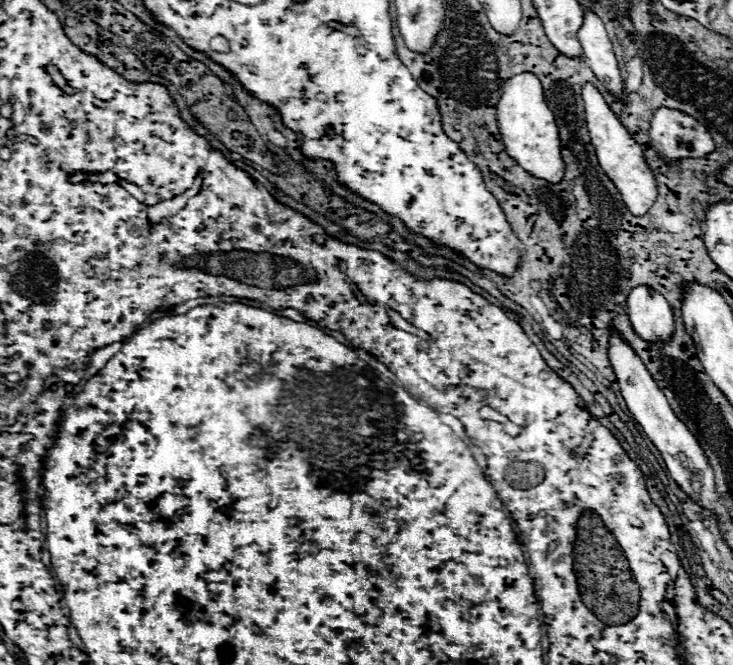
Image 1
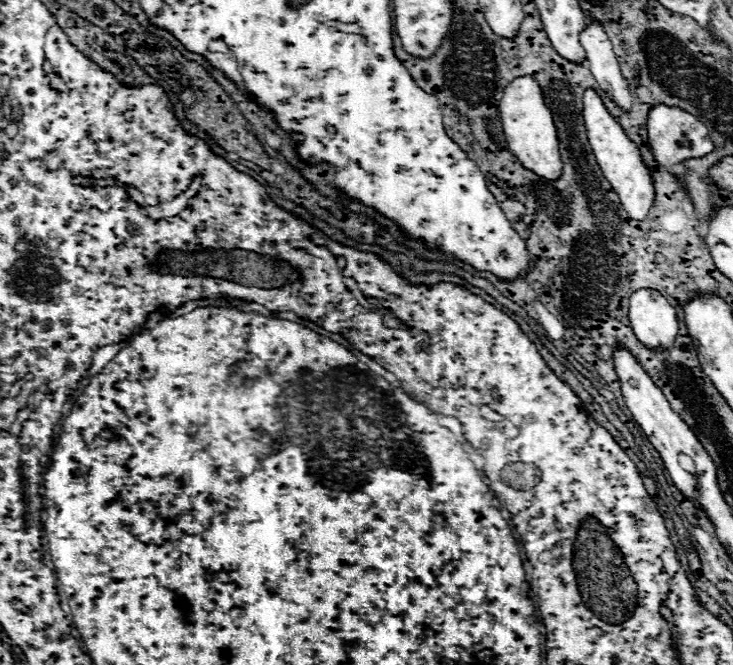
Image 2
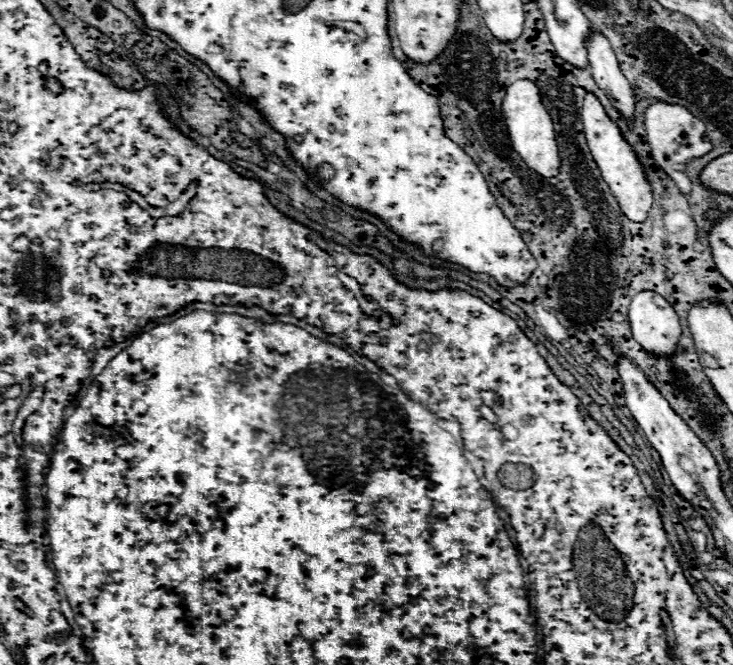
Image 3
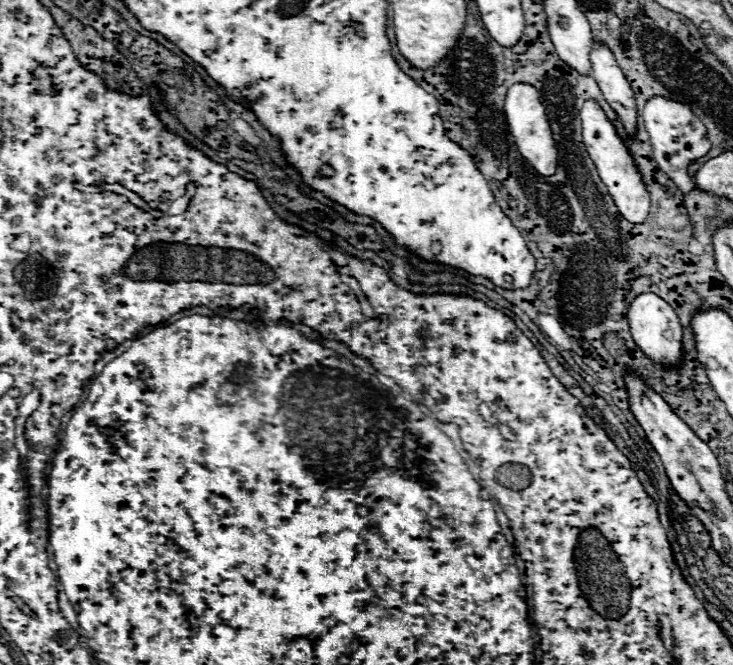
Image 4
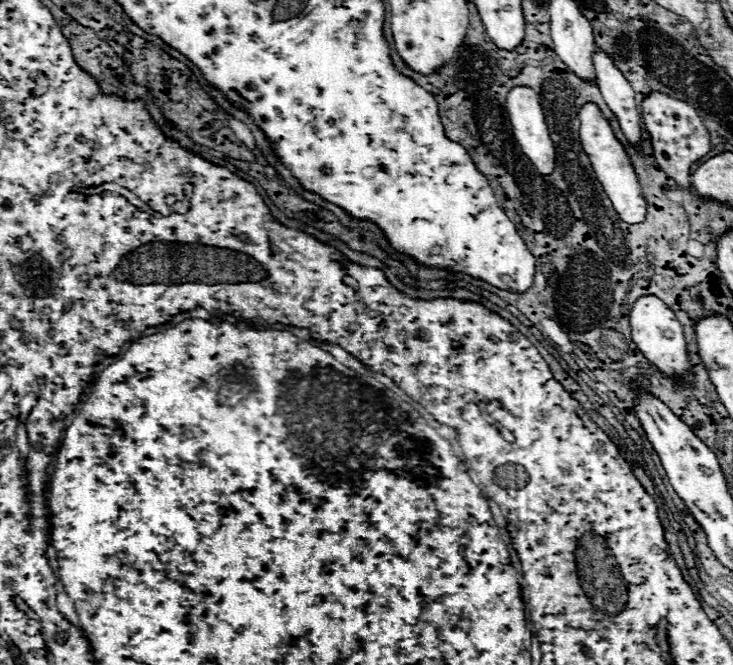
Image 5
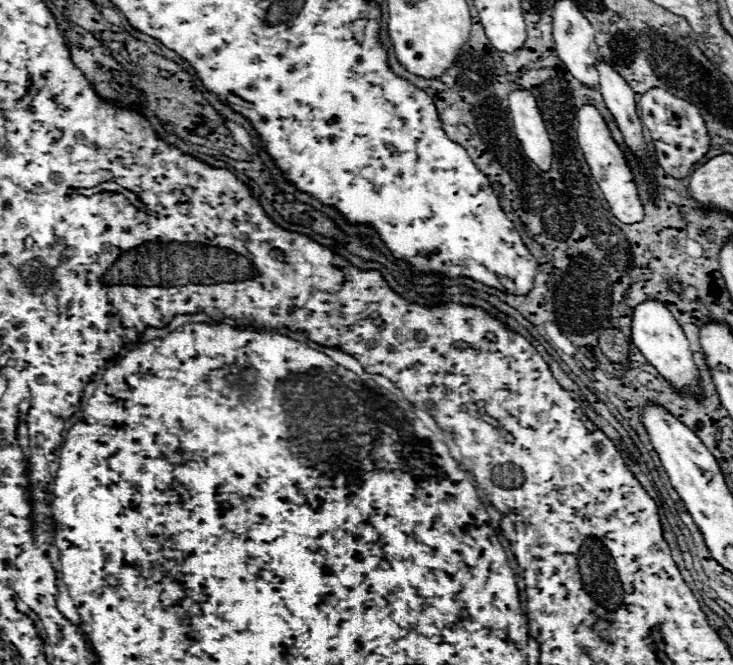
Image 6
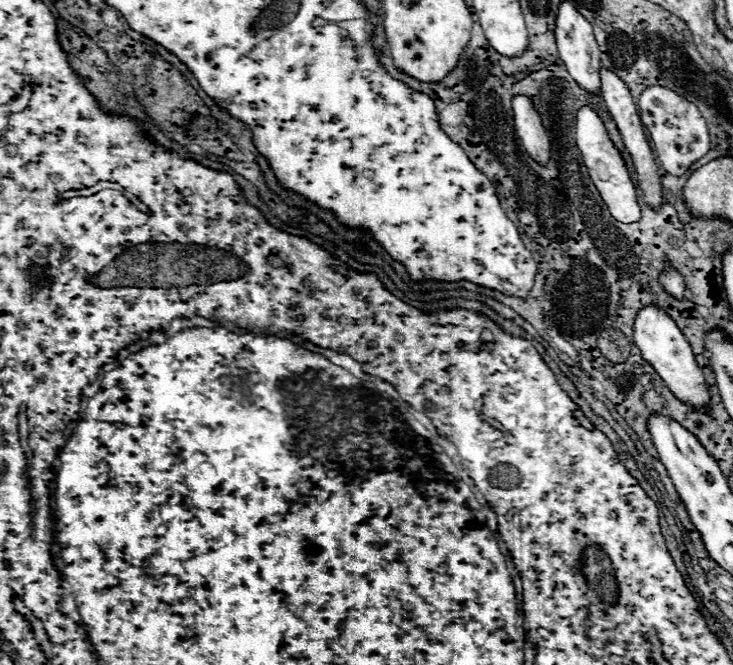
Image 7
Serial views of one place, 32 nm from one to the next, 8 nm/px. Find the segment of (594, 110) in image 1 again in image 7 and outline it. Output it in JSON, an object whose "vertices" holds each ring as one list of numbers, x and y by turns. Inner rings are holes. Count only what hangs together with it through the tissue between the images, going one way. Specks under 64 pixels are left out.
{"vertices":[[588,106,580,108,576,114,576,146,582,154,582,160,590,172,590,178,594,182,594,186,598,188,604,204,608,206,610,214,614,216,614,220,630,224,636,222,640,218,640,206,636,200,636,186,630,180,630,174,626,170,626,164,620,156,620,152,614,148,610,136,606,134,606,128,602,124,602,120,598,118,598,114,594,110,590,110]]}

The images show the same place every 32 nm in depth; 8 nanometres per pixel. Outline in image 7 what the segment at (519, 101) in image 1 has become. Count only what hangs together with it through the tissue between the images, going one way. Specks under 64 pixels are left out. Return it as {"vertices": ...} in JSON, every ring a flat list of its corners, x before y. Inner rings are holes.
{"vertices":[[514,96,512,110,514,110,516,134,520,136,524,148,534,160,546,164,550,156,550,140,544,132,538,112,532,108,532,102,526,96]]}

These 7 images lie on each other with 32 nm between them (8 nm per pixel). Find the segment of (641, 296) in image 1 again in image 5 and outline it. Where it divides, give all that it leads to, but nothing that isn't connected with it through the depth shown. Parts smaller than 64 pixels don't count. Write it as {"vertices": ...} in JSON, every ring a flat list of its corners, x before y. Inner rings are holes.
{"vertices":[[644,296,640,298,632,310,630,310,630,328,632,328,632,340,638,346,638,350,666,376,676,376,678,382,682,382,684,376,690,374,690,354,688,344,682,332,680,322,676,320,674,312,656,296]]}

